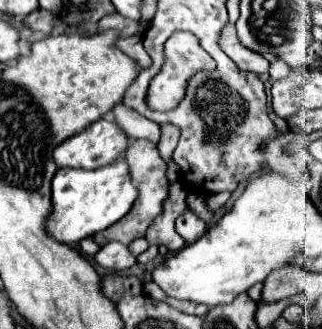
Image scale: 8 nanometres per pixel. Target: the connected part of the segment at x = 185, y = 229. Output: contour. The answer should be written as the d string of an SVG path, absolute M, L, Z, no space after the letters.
M187 207L183 211L183 215L179 215L179 219L175 223L175 229L187 243L193 243L205 233L205 221Z

